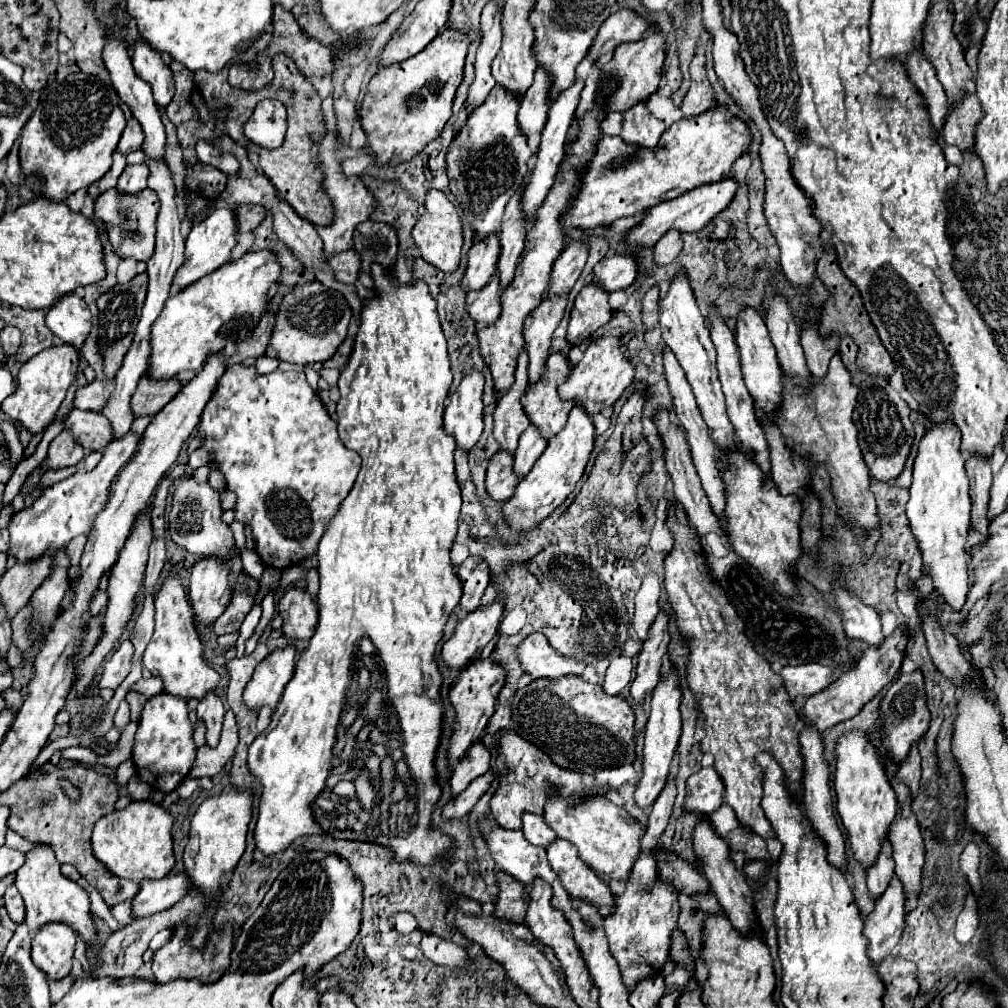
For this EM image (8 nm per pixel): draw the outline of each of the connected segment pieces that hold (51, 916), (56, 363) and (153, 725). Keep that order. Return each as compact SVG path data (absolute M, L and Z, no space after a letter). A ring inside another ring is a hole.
M37 842L33 850L25 854L25 864L15 872L15 886L25 902L25 922L29 924L31 934L35 934L43 924L47 922L65 922L69 924L75 932L83 936L83 940L89 944L95 940L95 926L91 922L91 912L89 912L89 896L87 892L73 880L65 878L59 870L59 862L55 858L55 852L51 844Z
M73 344L45 348L45 352L39 352L37 356L33 356L33 360L27 360L21 366L17 374L17 390L11 396L7 396L1 410L7 416L19 420L33 434L41 432L49 422L55 420L59 406L65 400L67 390L75 380L77 368L79 368L79 352L77 348L73 348Z
M159 694L147 700L133 742L133 764L139 780L147 782L153 790L163 794L173 792L189 774L197 756L197 744L193 740L193 724L189 720L187 702L181 696Z

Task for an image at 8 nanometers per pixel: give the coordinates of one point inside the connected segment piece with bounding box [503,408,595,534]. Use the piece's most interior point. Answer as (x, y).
(552, 479)

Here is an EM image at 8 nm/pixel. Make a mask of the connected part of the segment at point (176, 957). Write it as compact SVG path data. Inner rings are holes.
M179 924L173 930L171 940L153 954L153 974L155 974L157 982L165 984L165 982L183 978L183 980L199 980L199 982L209 984L209 982L217 982L223 976L223 972L229 968L229 954L233 948L233 930L231 928L225 928L221 932L215 930L207 940L205 950L197 950L185 942L187 928L189 928L187 924Z

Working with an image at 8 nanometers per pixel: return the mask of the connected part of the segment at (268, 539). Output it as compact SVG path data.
M227 366L219 388L201 414L197 436L201 438L201 448L209 452L211 460L223 472L227 488L237 496L233 508L235 520L251 528L263 566L285 570L315 556L321 536L337 514L337 506L341 506L355 484L361 458L357 452L345 448L337 434L337 422L331 420L321 398L307 384L305 374L275 370L261 376L255 366Z

